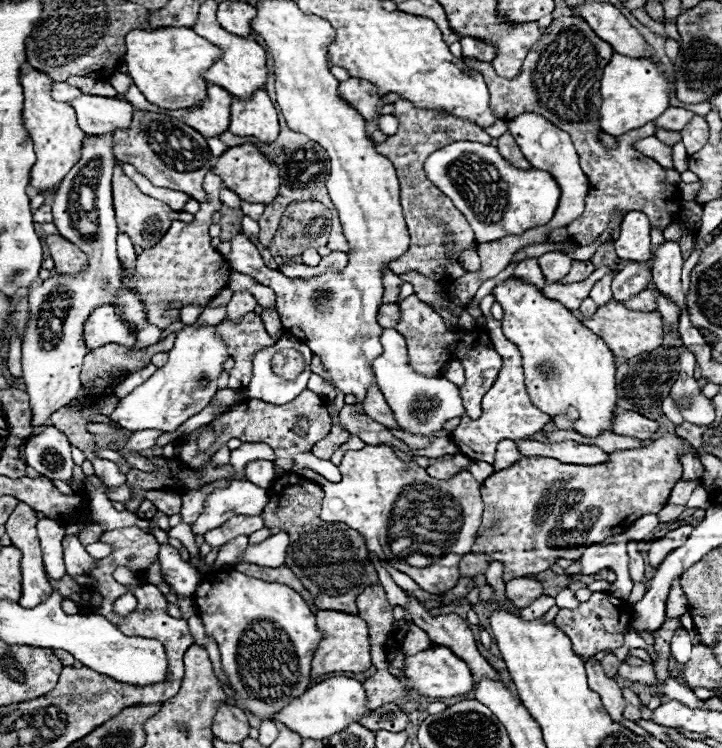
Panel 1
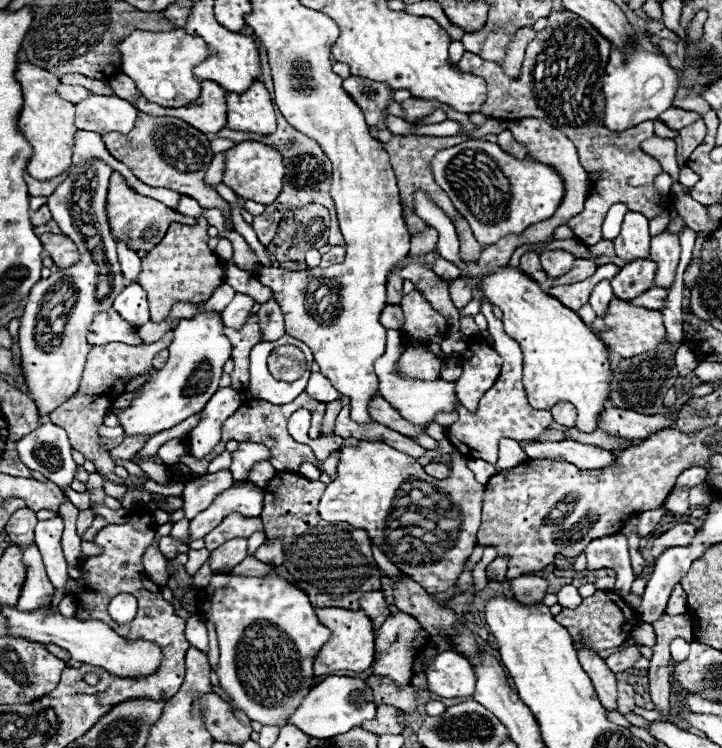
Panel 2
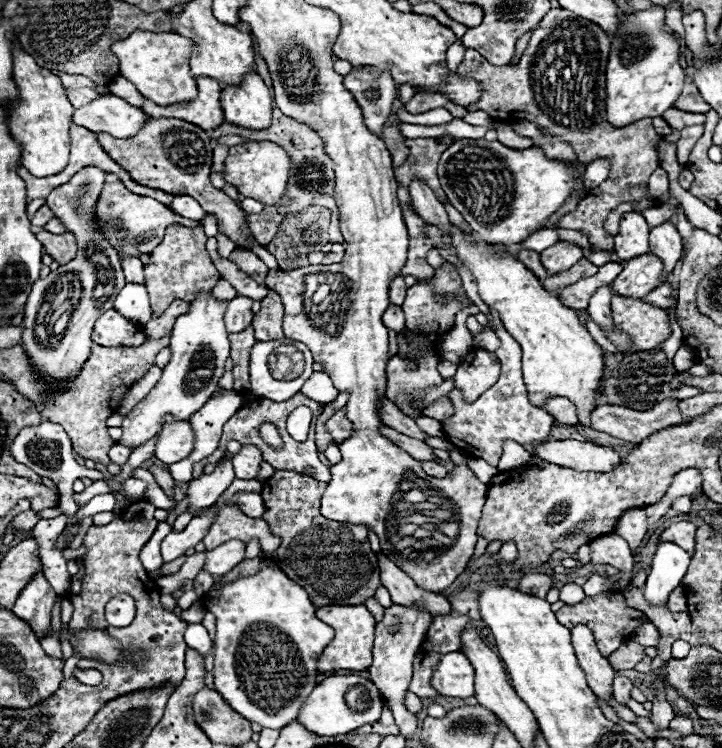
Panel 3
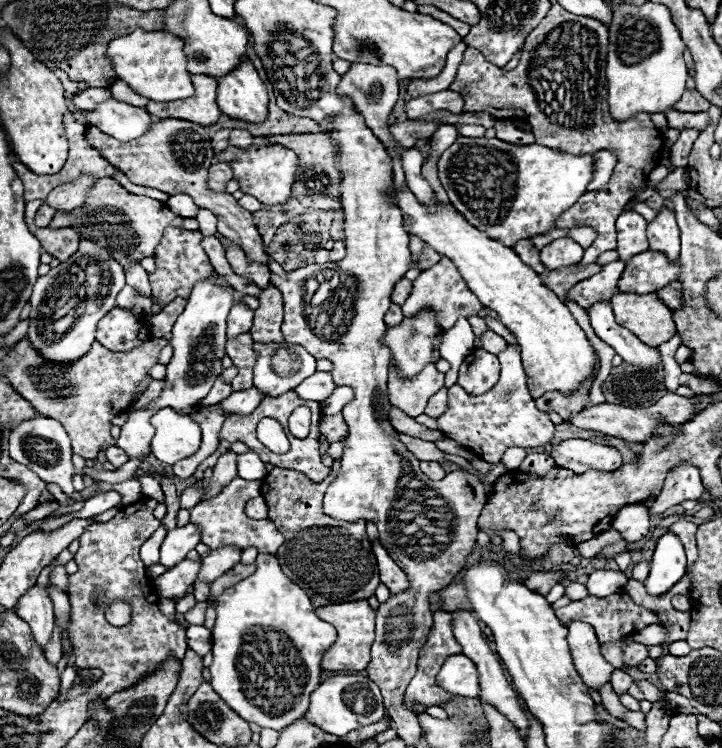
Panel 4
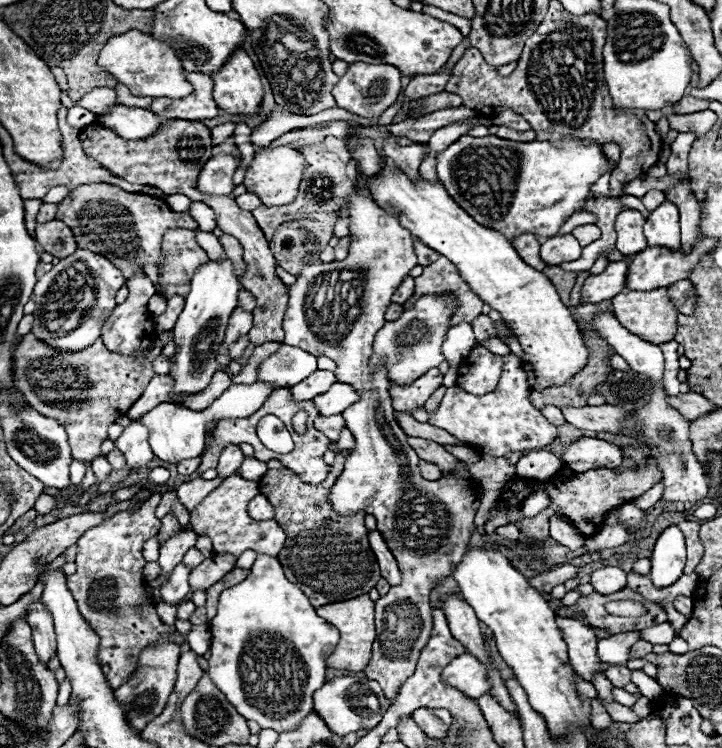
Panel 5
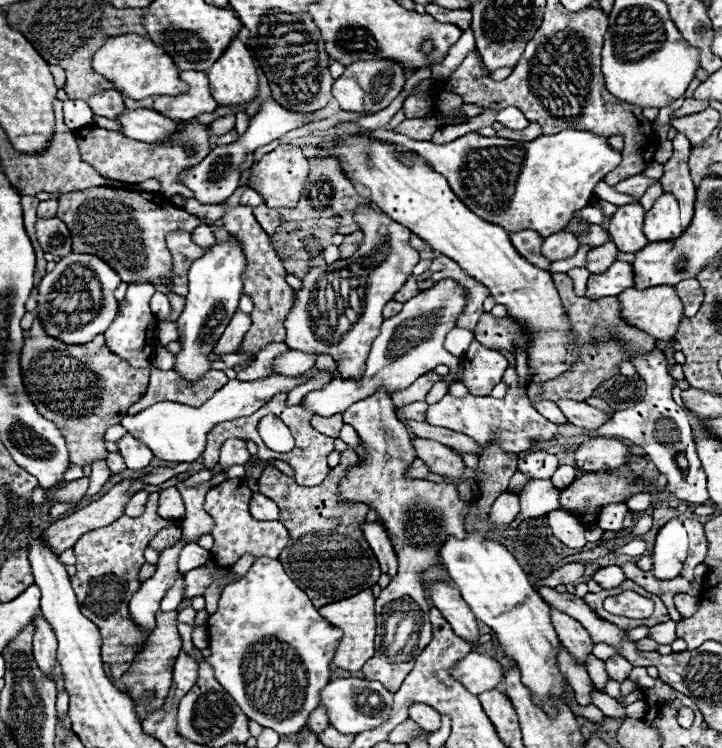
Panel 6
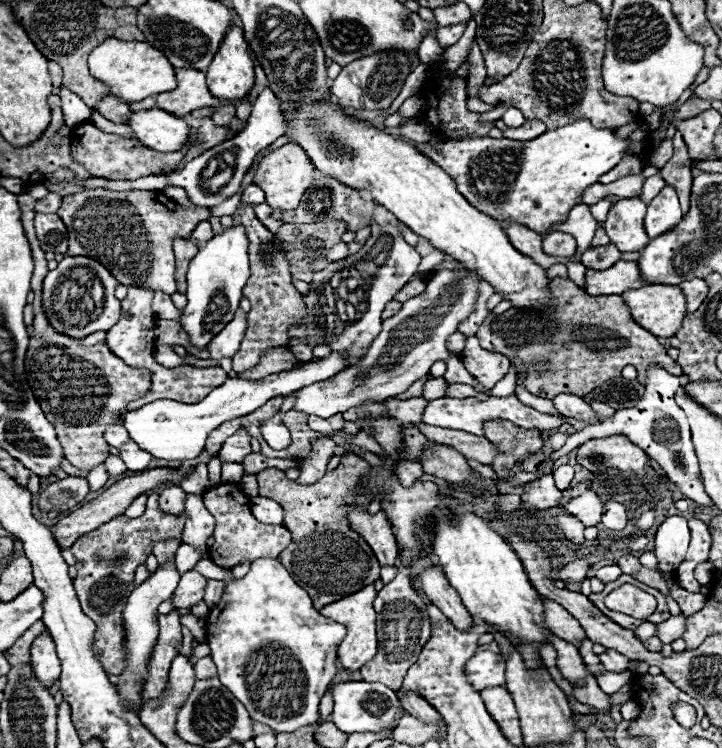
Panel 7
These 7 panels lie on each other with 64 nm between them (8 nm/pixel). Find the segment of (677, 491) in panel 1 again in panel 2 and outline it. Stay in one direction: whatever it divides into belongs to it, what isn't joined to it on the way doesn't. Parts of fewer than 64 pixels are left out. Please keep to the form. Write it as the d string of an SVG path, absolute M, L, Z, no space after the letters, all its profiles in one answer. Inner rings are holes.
M674 490L674 492L666 498L664 506L666 506L670 512L684 514L684 512L690 508L690 504L688 504L688 494L682 494L682 490L678 490L678 492Z

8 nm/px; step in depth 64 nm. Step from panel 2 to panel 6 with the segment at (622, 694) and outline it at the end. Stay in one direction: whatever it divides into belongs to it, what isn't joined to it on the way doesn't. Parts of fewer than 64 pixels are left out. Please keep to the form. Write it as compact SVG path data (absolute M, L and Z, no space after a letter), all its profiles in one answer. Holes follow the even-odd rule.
M612 656L612 658L604 660L604 662L606 662L608 676L614 678L614 680L618 680L618 682L626 680L628 674L630 674L630 670L632 670L632 664L624 656Z

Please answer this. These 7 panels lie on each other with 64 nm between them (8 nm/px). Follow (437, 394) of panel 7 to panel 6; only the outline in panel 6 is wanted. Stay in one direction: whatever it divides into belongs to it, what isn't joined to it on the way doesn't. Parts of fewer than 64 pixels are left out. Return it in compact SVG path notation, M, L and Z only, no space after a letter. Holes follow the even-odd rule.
M442 380L442 382L438 382L430 392L428 392L428 396L426 396L426 402L428 404L434 404L434 402L438 402L438 400L442 400L444 396L446 396L446 392L448 392L448 384Z

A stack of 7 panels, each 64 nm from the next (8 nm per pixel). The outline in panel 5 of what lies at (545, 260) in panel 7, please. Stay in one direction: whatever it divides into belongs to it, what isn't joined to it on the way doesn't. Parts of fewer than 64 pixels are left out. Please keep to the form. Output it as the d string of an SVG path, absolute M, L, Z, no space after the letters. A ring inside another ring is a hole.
M520 234L512 240L512 244L518 250L518 254L524 258L524 262L534 266L536 270L546 268L546 264L540 260L540 242L534 234Z

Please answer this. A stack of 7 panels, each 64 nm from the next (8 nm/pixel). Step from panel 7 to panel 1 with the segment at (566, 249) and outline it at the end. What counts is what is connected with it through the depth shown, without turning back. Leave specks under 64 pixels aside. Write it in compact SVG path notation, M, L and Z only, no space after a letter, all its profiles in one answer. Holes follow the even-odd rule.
M546 252L538 258L540 268L546 276L548 282L558 282L560 278L564 278L564 274L568 274L572 258L566 256L564 252Z

